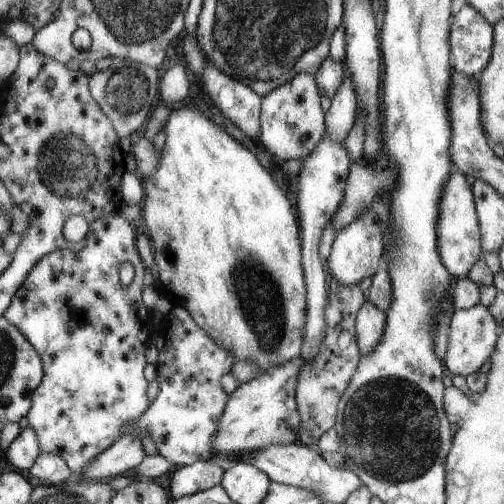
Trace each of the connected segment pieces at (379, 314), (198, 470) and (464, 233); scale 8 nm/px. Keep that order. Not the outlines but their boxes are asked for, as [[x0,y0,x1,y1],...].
[[358,300,387,355],[170,460,224,499],[436,169,483,280]]

